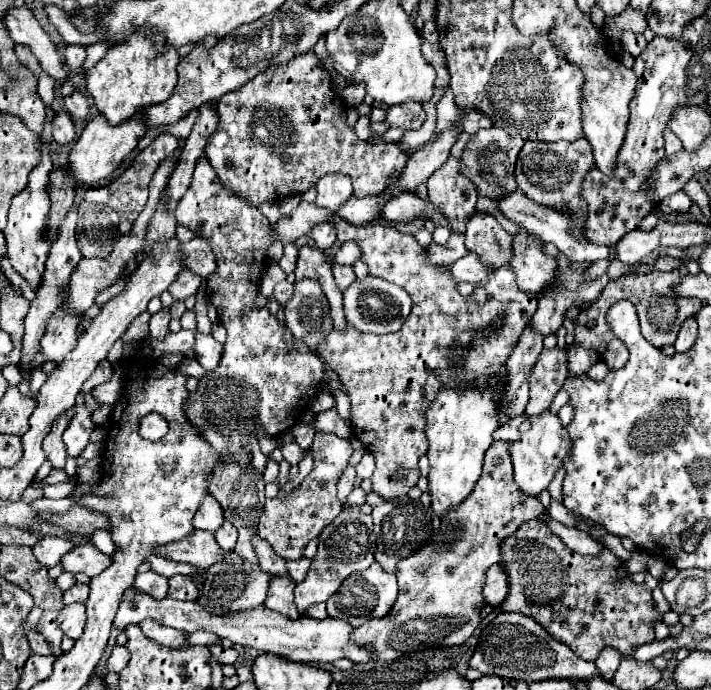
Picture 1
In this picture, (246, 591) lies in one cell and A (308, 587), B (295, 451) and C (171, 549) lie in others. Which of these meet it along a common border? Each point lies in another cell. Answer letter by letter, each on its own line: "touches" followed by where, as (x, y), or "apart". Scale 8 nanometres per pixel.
A: apart
B: apart
C: touches (216, 562)

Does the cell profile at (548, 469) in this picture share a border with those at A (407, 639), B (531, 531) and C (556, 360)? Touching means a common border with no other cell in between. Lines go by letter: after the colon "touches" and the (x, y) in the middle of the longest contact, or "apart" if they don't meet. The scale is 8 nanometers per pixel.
A: touches (513, 475)
B: apart
C: touches (539, 414)

